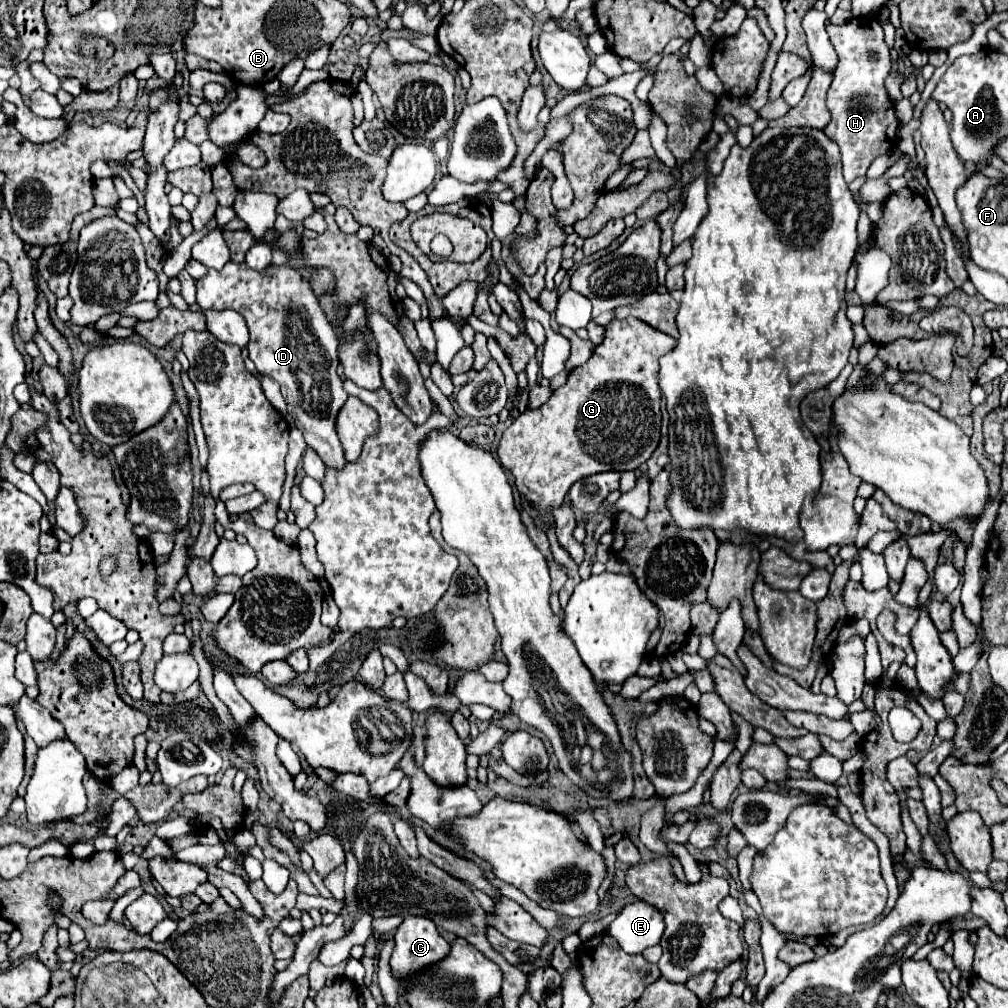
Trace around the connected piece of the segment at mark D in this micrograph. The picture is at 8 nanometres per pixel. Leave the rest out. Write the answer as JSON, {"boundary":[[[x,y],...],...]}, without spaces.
{"boundary":[[[227,263],[221,271],[209,269],[205,277],[197,283],[197,305],[201,309],[209,307],[227,307],[243,315],[249,327],[249,359],[255,363],[257,373],[271,377],[279,383],[281,395],[287,403],[287,413],[293,419],[293,425],[303,433],[305,443],[317,451],[325,465],[333,469],[341,469],[345,465],[343,447],[335,433],[335,417],[337,409],[347,401],[347,393],[343,389],[343,381],[337,375],[337,335],[327,321],[317,297],[313,295],[309,283],[301,277],[301,273],[289,265],[269,265],[263,271],[253,271],[245,263]]]}

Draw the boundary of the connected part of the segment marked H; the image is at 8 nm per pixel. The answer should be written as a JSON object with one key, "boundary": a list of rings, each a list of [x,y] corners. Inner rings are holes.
{"boundary":[[[851,17],[843,25],[827,23],[829,39],[839,55],[839,65],[833,75],[833,83],[827,91],[827,107],[831,111],[831,123],[825,127],[825,135],[829,135],[841,149],[843,175],[845,181],[865,175],[871,161],[887,151],[891,151],[897,143],[899,123],[895,119],[893,103],[885,91],[885,77],[893,67],[893,59],[889,47],[883,39],[883,27],[877,17]],[[869,51],[879,55],[877,61],[869,61]]]}

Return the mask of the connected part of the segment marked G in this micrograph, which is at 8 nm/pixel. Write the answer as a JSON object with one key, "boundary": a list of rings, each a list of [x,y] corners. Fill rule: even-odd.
{"boundary":[[[629,317],[629,319],[625,319],[625,321],[615,319],[615,321],[611,321],[611,323],[605,327],[605,339],[603,339],[601,345],[597,345],[593,357],[591,357],[585,365],[573,369],[573,371],[569,373],[567,383],[565,383],[563,387],[555,389],[553,395],[551,395],[551,399],[549,399],[545,405],[541,405],[541,407],[537,407],[537,409],[527,409],[525,413],[521,413],[521,415],[511,423],[511,427],[503,433],[503,437],[501,437],[501,441],[499,441],[497,455],[499,455],[501,465],[503,465],[505,469],[509,469],[509,471],[515,475],[515,485],[517,485],[519,493],[523,493],[525,499],[527,499],[531,505],[541,507],[541,509],[549,509],[549,507],[561,505],[561,503],[565,501],[565,495],[567,495],[567,491],[571,489],[571,485],[573,485],[575,481],[579,481],[581,477],[589,477],[589,475],[603,473],[603,471],[619,471],[619,473],[623,473],[623,471],[633,471],[633,469],[639,469],[643,463],[649,461],[649,457],[651,457],[653,451],[657,449],[659,437],[661,437],[659,357],[665,355],[665,353],[669,353],[669,351],[675,347],[675,343],[677,343],[677,341],[675,341],[673,337],[667,337],[665,333],[659,333],[657,329],[653,329],[651,325],[647,325],[647,323],[643,323],[643,321],[635,319],[635,317]]]}

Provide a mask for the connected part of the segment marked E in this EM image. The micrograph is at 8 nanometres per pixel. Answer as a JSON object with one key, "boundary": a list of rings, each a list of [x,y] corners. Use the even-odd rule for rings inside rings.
{"boundary":[[[635,901],[619,911],[607,933],[615,937],[625,953],[641,953],[643,949],[659,943],[663,929],[663,913],[655,905]]]}

